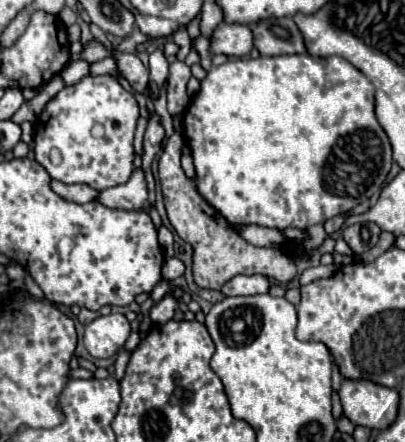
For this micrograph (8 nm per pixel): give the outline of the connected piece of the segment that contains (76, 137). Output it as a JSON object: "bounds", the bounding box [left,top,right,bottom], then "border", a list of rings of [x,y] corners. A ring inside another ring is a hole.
{"bounds":[35,74,139,190],"border":[[[111,74],[85,76],[79,84],[63,88],[49,100],[35,122],[35,160],[49,172],[53,180],[65,184],[87,184],[97,190],[127,182],[133,170],[133,134],[139,120],[139,104]],[[95,126],[103,126],[103,134],[95,134]],[[51,148],[63,154],[61,164],[51,164]]]}

